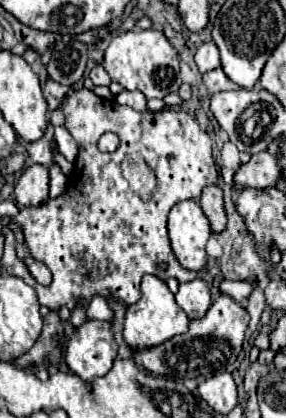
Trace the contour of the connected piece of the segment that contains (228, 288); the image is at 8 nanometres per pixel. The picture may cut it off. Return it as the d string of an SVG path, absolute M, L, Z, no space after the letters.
M222 280L222 284L220 284L220 294L230 296L230 298L236 300L238 304L244 304L244 302L248 300L250 292L254 290L254 286L256 286L254 282L240 282L240 280L230 282L230 280Z

